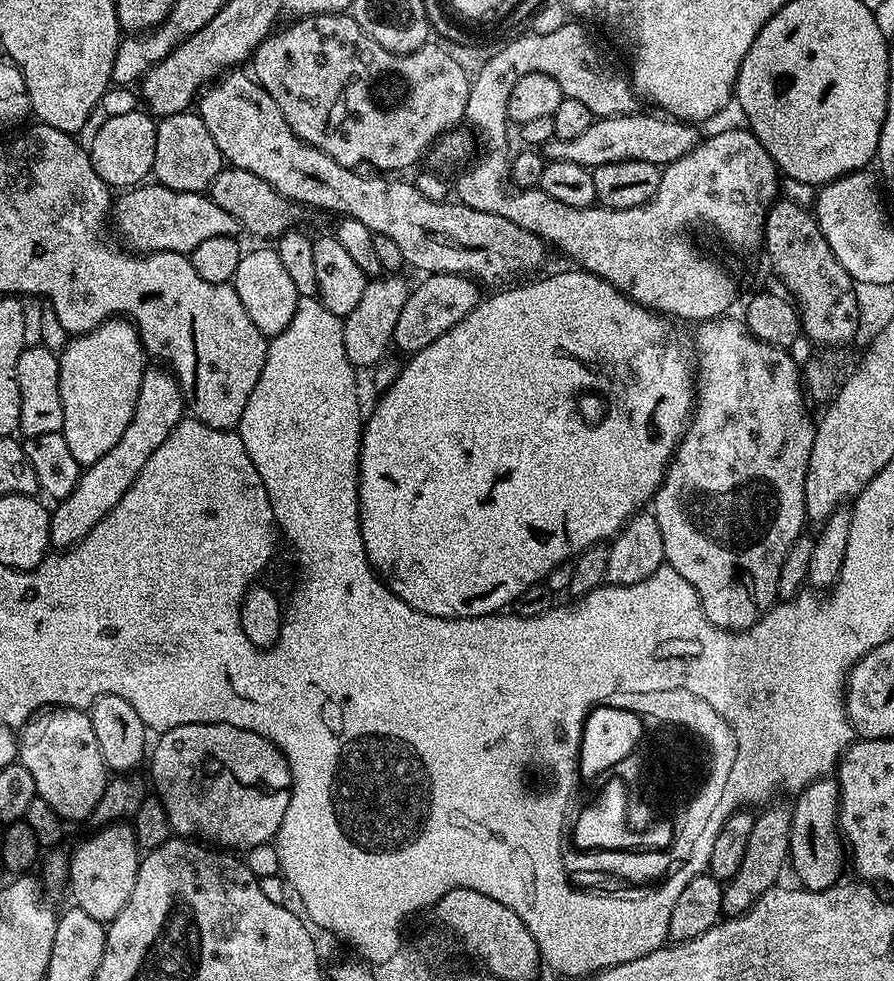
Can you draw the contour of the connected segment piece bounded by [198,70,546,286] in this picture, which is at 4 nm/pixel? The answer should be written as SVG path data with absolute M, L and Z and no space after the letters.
M225 71L223 76L209 84L198 97L198 114L202 122L206 122L206 130L210 130L210 138L214 138L220 155L231 167L250 170L250 174L258 174L262 182L270 182L274 190L278 190L297 206L309 204L312 208L340 212L336 214L362 222L362 226L366 226L377 236L390 238L390 242L394 242L398 245L398 250L402 250L405 265L413 264L414 267L421 268L421 273L458 274L467 276L481 285L500 286L508 282L503 280L508 280L511 276L524 276L544 264L544 251L546 251L544 241L530 234L530 230L522 230L514 226L510 218L474 210L459 202L428 200L426 194L419 192L415 183L408 181L407 184L404 180L396 180L400 178L389 178L384 174L373 179L363 179L355 173L354 168L347 168L334 162L330 154L310 146L302 138L298 138L294 130L290 130L282 110L276 105L276 100L270 98L268 91L247 71Z

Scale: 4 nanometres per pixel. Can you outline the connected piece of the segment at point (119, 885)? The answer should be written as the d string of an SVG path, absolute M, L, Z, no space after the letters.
M117 822L95 829L93 836L88 836L70 856L69 875L72 884L72 896L75 907L86 910L90 918L107 925L118 914L122 906L130 902L134 882L138 878L138 866L142 859L142 849L136 843L132 829L127 823Z

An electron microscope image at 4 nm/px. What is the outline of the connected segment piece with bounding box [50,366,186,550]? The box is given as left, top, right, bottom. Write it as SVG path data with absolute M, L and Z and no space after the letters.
M145 367L142 374L142 386L138 386L138 402L134 410L134 418L130 418L130 426L126 426L126 434L122 434L122 438L118 438L118 446L114 446L114 450L102 454L102 458L98 458L98 462L87 465L80 473L78 486L74 486L72 493L66 499L59 501L55 505L56 508L51 509L50 538L53 549L70 549L80 543L82 538L86 538L90 534L90 530L94 530L94 526L98 526L98 522L102 522L102 518L106 518L109 510L118 506L122 494L126 494L126 490L130 490L130 486L136 481L138 474L142 474L142 466L146 466L146 462L150 462L150 454L154 454L154 450L158 450L158 446L162 446L162 442L166 442L168 435L176 429L181 420L185 419L186 405L184 391L180 389L180 381L167 367L156 367L160 368Z

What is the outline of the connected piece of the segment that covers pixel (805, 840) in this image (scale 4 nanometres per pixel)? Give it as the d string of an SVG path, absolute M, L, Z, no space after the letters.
M831 775L821 776L813 784L807 784L795 797L796 805L791 805L792 825L788 839L788 858L790 868L796 871L799 887L807 888L810 892L821 892L841 883L846 868L846 848L838 831L838 809L840 807L840 786Z

